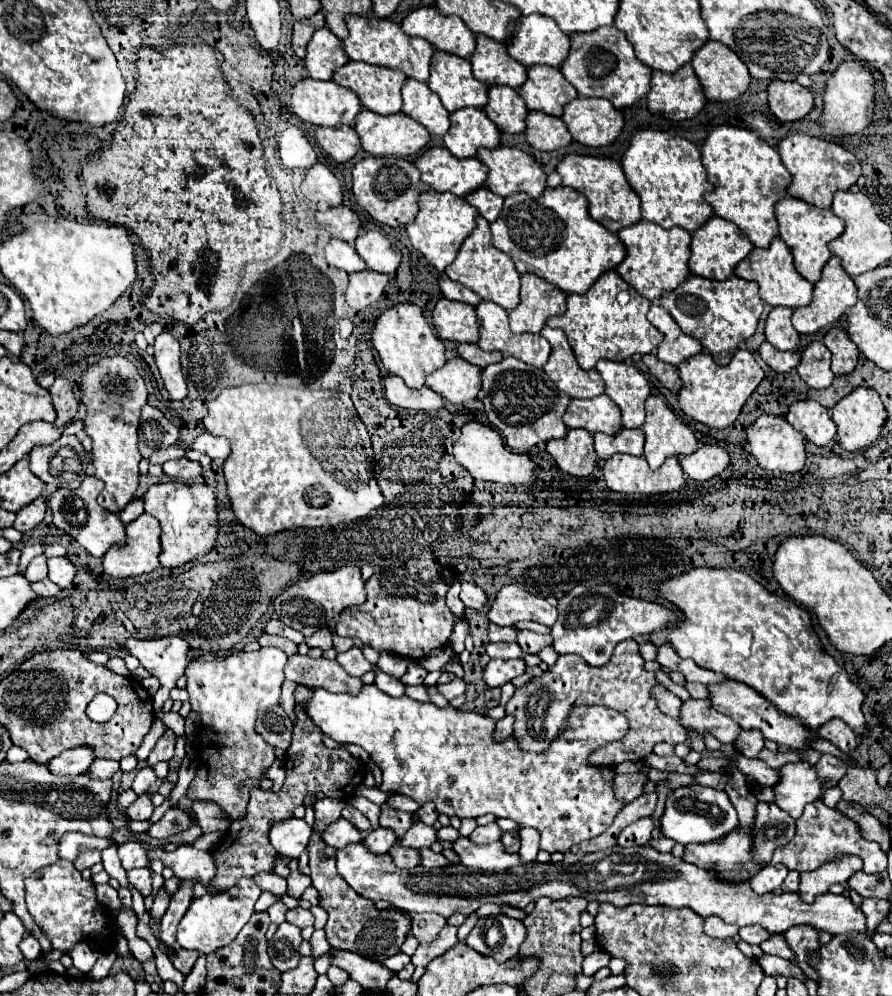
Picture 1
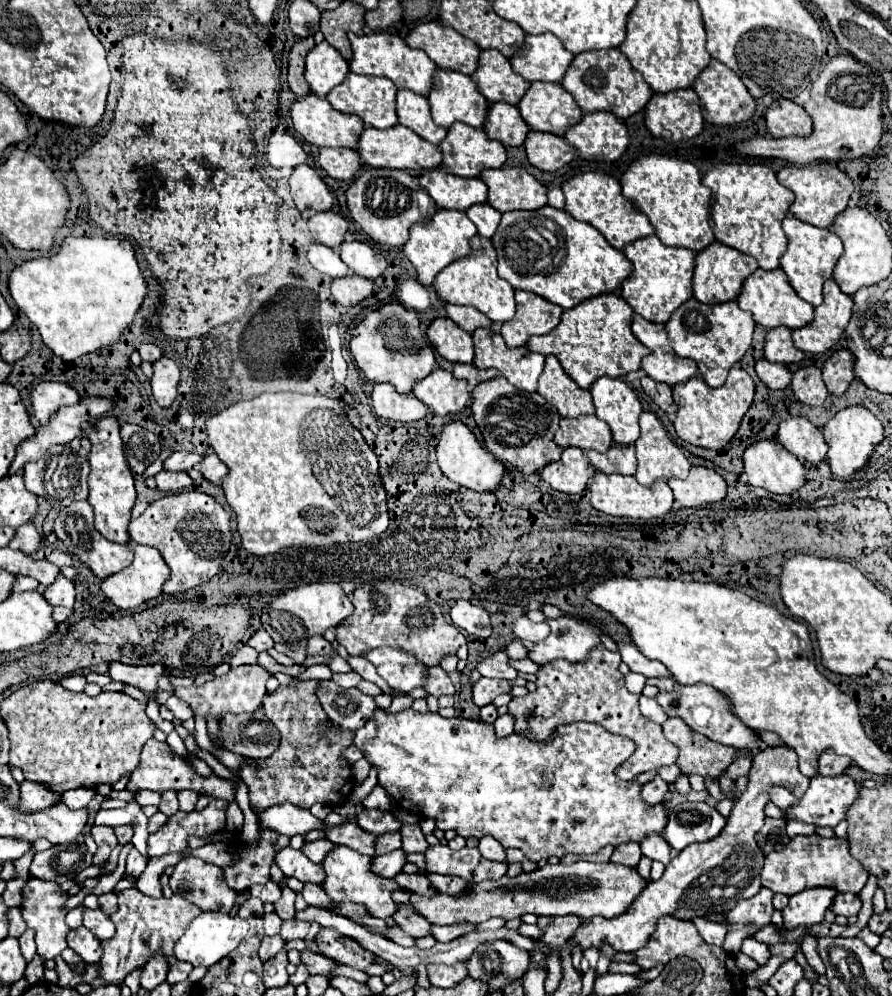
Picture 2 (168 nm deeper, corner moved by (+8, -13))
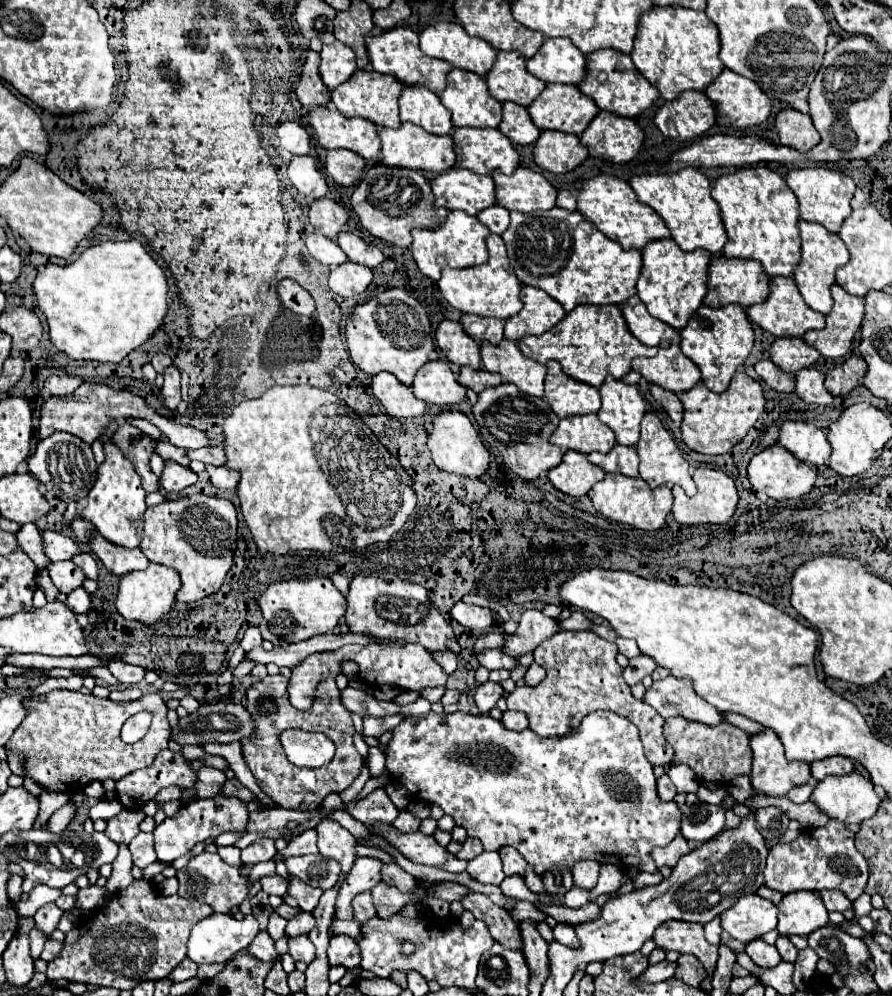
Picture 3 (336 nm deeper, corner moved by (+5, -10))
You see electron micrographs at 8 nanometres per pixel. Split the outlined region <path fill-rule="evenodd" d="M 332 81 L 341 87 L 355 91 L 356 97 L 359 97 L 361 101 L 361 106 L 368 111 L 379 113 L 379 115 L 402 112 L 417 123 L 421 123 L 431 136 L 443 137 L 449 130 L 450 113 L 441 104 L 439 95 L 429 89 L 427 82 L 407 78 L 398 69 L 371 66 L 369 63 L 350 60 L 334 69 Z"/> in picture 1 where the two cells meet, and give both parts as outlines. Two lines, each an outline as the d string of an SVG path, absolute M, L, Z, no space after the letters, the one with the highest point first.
M353 60L346 61L344 65L334 69L332 77L332 81L335 81L337 85L355 91L356 97L359 97L363 108L374 113L379 113L379 115L392 115L401 112L401 88L405 80L407 80L407 77L398 69L371 66L369 63Z
M407 78L401 94L404 115L421 123L431 136L445 136L450 126L450 113L441 104L439 95L429 89L427 82Z

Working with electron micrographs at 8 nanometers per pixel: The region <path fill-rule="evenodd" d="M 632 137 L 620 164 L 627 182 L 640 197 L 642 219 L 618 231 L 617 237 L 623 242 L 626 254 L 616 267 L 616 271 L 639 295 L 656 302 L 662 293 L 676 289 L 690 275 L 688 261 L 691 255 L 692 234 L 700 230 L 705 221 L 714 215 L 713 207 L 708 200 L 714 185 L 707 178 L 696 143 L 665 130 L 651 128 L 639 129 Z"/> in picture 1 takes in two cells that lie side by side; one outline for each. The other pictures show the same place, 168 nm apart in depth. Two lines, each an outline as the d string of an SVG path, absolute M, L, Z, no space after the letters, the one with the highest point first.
M639 129L629 142L620 164L627 182L640 197L641 216L665 229L681 227L694 234L714 215L708 195L714 185L709 182L696 143L670 132Z
M641 219L634 225L620 229L617 237L623 242L626 254L616 271L639 295L649 301L656 302L662 293L676 289L690 275L688 261L691 255L692 233L685 229L665 229L656 223Z

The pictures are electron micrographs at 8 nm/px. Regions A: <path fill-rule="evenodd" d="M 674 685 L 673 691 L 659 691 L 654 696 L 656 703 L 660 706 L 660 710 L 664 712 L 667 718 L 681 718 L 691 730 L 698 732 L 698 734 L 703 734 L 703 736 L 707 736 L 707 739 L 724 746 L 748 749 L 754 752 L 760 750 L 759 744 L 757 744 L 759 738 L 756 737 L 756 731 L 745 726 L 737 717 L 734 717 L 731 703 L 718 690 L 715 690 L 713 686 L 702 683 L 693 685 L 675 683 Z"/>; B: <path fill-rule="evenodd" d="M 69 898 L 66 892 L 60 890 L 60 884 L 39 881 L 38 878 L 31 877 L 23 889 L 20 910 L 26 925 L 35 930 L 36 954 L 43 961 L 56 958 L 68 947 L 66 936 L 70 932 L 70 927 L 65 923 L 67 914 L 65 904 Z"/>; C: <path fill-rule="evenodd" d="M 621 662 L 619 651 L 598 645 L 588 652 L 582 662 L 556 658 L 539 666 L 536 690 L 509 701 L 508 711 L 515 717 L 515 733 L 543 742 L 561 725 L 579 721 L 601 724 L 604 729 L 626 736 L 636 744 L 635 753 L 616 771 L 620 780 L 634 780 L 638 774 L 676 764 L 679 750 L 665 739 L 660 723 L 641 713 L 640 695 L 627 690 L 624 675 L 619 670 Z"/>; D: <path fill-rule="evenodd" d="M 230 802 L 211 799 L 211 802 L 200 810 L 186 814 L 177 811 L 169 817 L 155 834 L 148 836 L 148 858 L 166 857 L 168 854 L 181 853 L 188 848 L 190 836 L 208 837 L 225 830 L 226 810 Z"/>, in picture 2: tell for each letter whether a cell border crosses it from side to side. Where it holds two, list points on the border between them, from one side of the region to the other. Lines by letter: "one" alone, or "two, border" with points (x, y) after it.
A: one
B: one
C: one
D: one

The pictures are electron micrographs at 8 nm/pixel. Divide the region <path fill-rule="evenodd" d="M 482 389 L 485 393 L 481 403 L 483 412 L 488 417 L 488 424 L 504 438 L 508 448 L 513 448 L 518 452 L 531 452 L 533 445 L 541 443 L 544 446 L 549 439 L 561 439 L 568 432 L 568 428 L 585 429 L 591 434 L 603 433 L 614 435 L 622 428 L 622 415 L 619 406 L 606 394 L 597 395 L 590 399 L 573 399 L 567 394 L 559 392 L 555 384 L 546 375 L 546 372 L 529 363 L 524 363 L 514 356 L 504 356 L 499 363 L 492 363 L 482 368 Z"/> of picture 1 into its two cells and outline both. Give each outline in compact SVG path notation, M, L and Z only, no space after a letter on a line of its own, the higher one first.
M504 356L499 363L482 368L482 389L485 397L481 403L483 412L488 417L487 423L504 438L508 448L518 452L531 452L533 445L541 443L540 446L544 446L549 439L561 439L567 434L568 427L563 423L562 417L569 406L570 398L557 390L542 368L524 363L514 356Z
M606 394L590 399L570 398L562 419L566 427L585 429L591 434L614 435L622 428L619 406Z

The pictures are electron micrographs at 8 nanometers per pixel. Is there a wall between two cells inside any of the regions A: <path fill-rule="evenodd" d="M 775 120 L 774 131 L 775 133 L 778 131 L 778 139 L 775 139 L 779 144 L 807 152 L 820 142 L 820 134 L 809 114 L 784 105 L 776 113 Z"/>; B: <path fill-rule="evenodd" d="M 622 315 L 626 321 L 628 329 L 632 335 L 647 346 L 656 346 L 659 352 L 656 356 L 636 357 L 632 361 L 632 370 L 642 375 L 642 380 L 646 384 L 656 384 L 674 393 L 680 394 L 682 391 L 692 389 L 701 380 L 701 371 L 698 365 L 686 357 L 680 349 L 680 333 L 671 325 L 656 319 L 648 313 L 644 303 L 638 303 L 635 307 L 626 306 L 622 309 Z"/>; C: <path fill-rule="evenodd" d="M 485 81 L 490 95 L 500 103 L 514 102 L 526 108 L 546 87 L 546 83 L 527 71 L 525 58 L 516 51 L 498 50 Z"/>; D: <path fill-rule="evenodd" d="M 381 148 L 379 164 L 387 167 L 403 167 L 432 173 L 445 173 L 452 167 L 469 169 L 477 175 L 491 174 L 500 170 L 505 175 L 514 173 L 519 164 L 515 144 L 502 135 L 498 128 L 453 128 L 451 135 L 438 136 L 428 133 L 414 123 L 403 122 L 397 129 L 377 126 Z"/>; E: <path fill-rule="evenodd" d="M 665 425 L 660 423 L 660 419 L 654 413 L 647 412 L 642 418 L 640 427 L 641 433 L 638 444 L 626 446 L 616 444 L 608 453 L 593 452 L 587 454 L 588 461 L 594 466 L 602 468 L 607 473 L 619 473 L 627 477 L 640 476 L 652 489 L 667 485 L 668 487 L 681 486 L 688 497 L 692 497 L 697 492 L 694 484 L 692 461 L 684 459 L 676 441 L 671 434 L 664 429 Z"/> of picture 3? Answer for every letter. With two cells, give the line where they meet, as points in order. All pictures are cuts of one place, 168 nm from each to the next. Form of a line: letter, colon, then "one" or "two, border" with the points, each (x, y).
A: one
B: one
C: one
D: two, border (451, 135), (453, 150), (455, 165)
E: two, border (635, 446), (638, 461), (639, 475)

